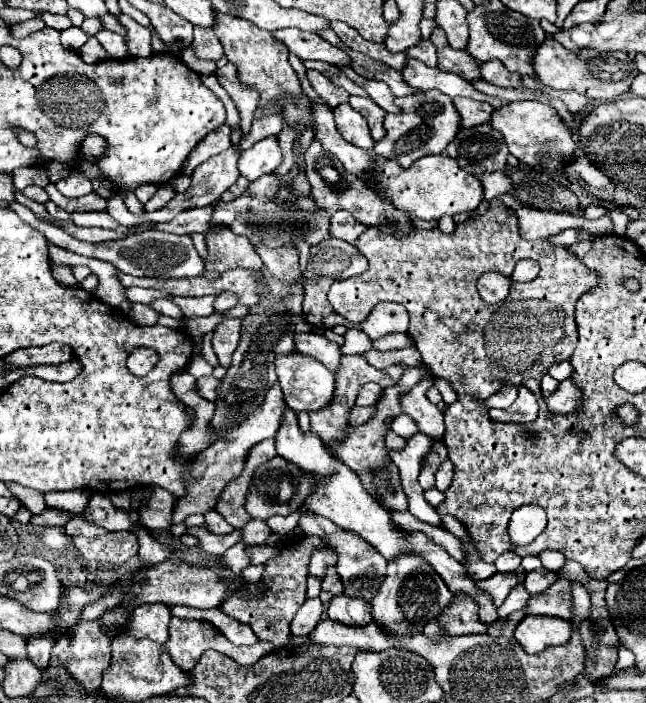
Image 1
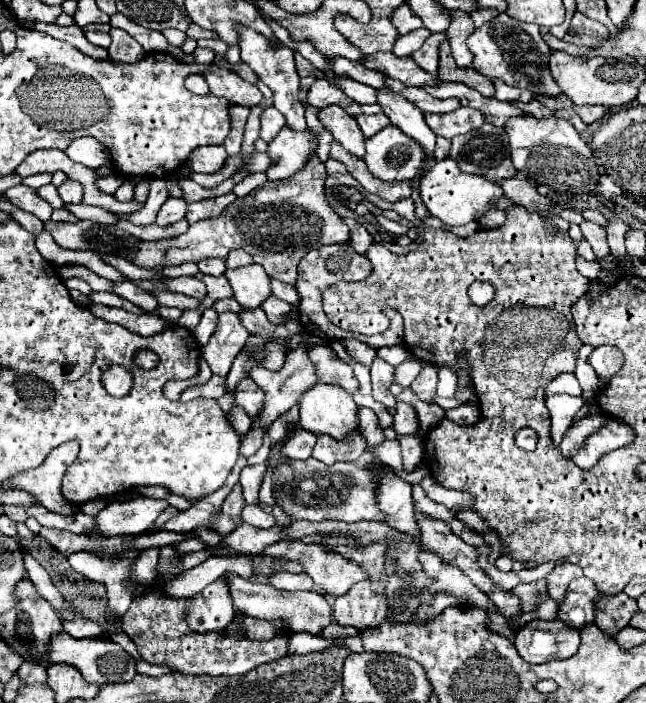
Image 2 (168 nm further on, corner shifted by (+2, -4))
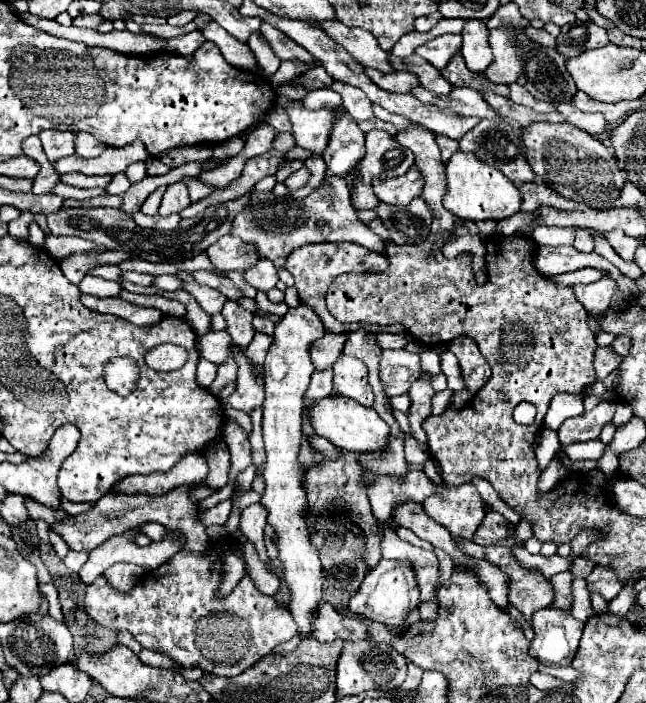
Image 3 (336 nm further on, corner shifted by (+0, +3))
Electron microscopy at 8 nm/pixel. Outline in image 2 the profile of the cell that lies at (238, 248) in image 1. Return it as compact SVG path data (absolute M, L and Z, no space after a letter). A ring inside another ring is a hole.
M234 250L226 256L226 268L240 268L250 264L250 254L242 252L242 250Z

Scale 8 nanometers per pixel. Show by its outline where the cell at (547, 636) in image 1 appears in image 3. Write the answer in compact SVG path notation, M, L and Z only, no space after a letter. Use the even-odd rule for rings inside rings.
M546 607L540 609L540 613L534 613L532 629L534 629L534 639L530 641L530 655L536 657L542 665L568 665L576 655L584 623L574 619L568 611Z

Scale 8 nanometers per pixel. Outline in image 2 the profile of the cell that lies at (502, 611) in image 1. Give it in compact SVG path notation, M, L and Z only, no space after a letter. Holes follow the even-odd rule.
M538 580L538 582L528 582L528 584L518 584L514 592L522 598L522 612L536 610L536 604L548 596L548 582Z

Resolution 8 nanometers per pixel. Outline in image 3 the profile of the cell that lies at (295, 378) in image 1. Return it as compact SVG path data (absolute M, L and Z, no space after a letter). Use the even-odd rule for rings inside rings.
M328 395L324 399L318 399L316 405L308 409L308 421L320 437L328 439L332 445L346 451L366 453L384 449L384 439L388 437L388 425L380 419L380 415L374 409L364 407L358 401L352 401L350 397L342 395Z

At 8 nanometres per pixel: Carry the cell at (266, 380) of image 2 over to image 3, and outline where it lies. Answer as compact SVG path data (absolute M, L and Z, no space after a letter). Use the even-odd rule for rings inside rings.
M324 333L322 339L314 341L310 347L310 359L314 363L316 371L324 371L334 365L336 357L342 353L346 333Z

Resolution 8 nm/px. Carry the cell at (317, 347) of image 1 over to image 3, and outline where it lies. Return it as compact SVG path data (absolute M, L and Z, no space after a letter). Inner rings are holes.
M344 353L334 363L334 391L356 399L360 405L374 405L374 393L366 381L366 365Z

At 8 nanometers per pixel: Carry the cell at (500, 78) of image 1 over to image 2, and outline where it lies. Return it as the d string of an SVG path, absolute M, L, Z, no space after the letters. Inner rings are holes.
M494 80L496 86L496 98L504 100L504 102L530 102L532 94L508 84L502 84L502 80Z

